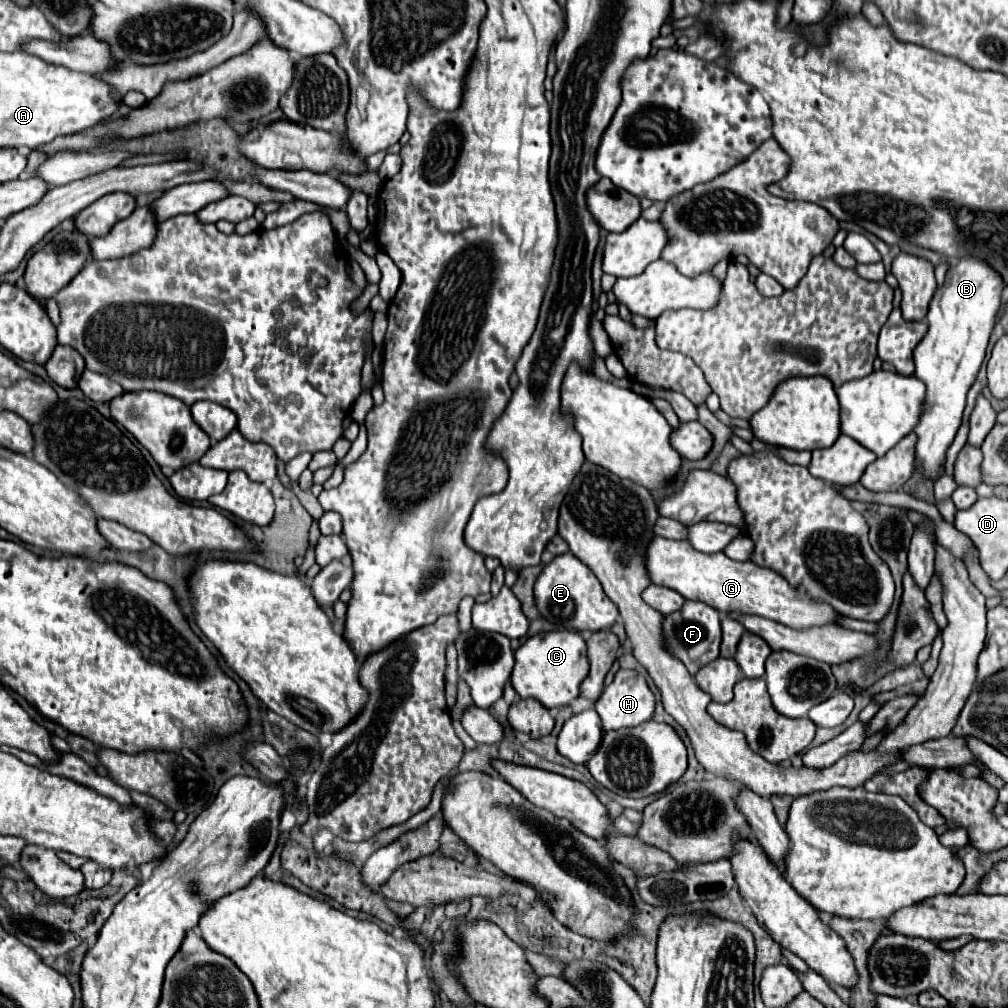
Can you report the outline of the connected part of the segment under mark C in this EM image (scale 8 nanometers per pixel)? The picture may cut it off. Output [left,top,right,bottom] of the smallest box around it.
[512,631,588,707]

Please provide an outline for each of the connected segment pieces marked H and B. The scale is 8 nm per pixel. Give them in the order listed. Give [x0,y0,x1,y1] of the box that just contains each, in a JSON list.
[[596,669,654,731],[914,257,1004,481]]

